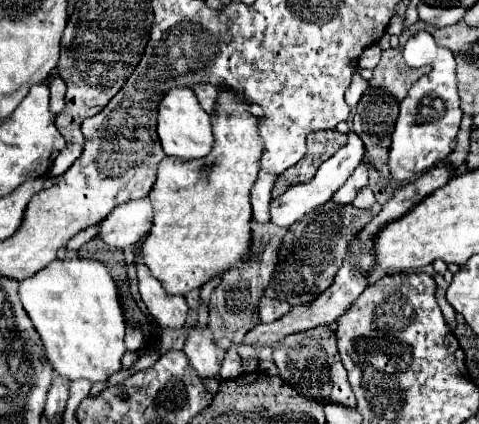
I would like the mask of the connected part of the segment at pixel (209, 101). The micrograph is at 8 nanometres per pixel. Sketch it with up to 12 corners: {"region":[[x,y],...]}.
{"region":[[194,87],[202,109],[216,115],[218,87]]}

